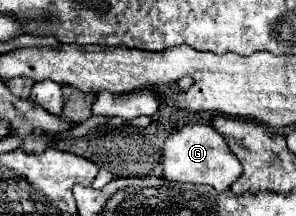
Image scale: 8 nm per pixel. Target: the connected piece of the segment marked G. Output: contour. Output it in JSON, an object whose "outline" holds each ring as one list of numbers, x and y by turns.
{"outline":[[186,124,182,130,176,130,164,148,164,178,174,182,192,182,208,184,216,192,224,192,236,182,242,174,240,160,232,154,224,136,208,124]]}

